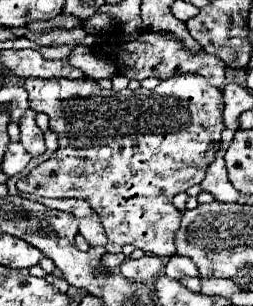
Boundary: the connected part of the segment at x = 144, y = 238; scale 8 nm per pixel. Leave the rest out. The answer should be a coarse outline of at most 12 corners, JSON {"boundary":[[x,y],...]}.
{"boundary":[[200,75],[24,81],[58,135],[20,193],[84,199],[108,253],[176,253],[220,149]]}

